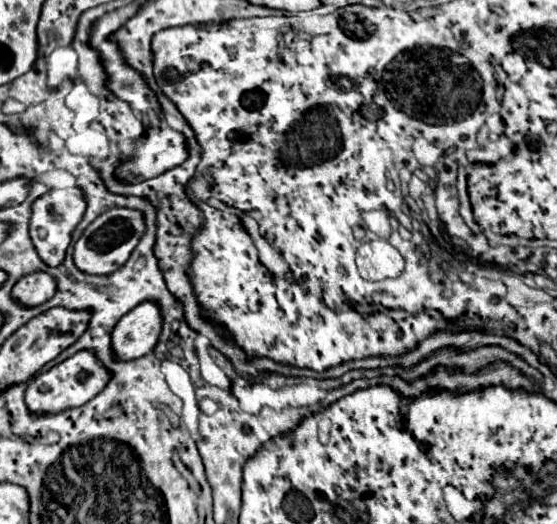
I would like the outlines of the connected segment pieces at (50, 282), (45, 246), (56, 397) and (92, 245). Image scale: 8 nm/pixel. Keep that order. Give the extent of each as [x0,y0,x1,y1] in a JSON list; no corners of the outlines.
[[11,271,57,307],[29,187,87,267],[25,349,111,413],[73,207,145,275]]

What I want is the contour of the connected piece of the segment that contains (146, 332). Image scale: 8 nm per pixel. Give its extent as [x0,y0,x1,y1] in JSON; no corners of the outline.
[113,301,163,359]

